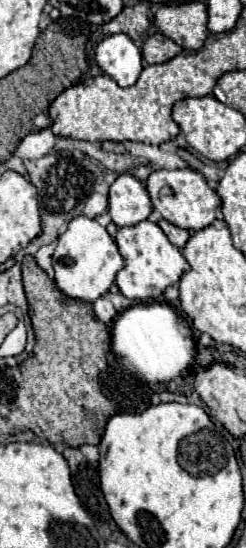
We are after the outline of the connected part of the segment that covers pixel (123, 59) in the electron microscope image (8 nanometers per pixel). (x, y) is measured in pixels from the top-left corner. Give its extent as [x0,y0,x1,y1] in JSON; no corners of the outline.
[96,33,142,87]

